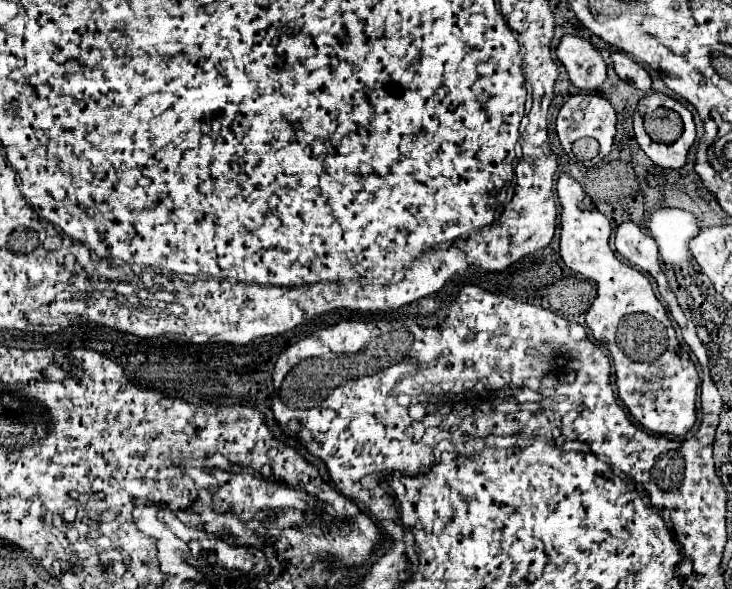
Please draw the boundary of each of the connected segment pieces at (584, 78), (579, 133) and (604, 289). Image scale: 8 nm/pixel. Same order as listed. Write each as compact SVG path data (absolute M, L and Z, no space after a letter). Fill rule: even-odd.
M567 34L557 46L557 58L579 90L597 90L607 80L607 66L599 50L581 36Z
M581 92L581 94L571 96L563 104L563 108L559 110L559 116L556 119L556 131L559 140L561 140L563 150L567 152L567 156L571 160L575 160L575 155L573 154L573 150L571 150L571 146L573 146L575 140L585 138L585 136L595 138L599 142L599 154L597 154L597 158L593 162L601 162L611 152L611 148L613 148L613 140L615 140L615 132L617 132L615 124L617 124L617 114L615 114L613 106L605 98L601 98L597 94L585 94L585 92Z
M561 174L557 182L561 202L561 258L573 270L597 284L597 298L585 322L597 342L605 342L613 356L617 374L617 394L629 414L649 432L685 438L697 422L697 400L700 376L695 365L685 366L679 354L675 328L657 300L649 278L615 258L609 248L611 222L601 212L581 208L585 196L579 182Z

